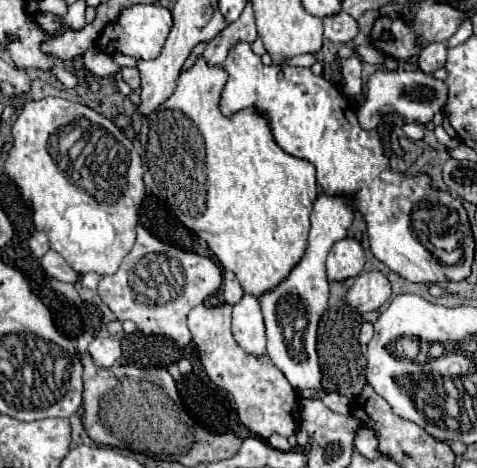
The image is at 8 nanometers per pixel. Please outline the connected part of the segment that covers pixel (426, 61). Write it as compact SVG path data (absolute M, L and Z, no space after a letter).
M431 42L419 54L419 68L425 74L433 74L435 70L443 68L447 62L447 46L445 42Z

